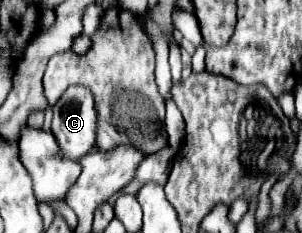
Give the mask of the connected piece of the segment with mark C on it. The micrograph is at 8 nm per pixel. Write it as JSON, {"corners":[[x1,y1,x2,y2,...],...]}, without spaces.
{"corners":[[69,86,53,106,53,134,63,150,63,156,79,160,85,156,97,138,97,108,95,98,85,86]]}

